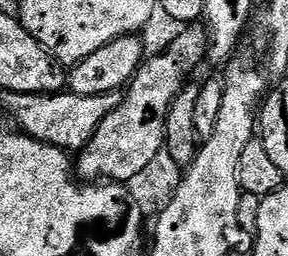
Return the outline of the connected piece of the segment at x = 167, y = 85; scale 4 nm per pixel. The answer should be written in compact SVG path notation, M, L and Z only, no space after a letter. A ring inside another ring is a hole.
M190 25L170 43L163 55L145 60L128 90L122 95L122 103L104 121L100 129L76 155L76 175L82 181L113 181L126 185L136 173L141 173L166 142L166 118L172 101L191 82L190 74L201 65L208 55L208 36L201 26Z

